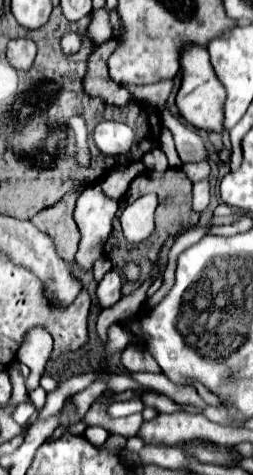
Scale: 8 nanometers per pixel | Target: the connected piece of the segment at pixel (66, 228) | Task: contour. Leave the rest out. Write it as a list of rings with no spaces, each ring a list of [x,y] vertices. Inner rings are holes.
[[[78,191],[68,193],[60,203],[40,211],[38,215],[34,215],[30,219],[42,233],[52,237],[58,255],[68,263],[74,261],[76,249],[78,249],[78,241],[80,241],[78,227],[76,227],[74,217],[72,217],[76,199],[78,199]]]

